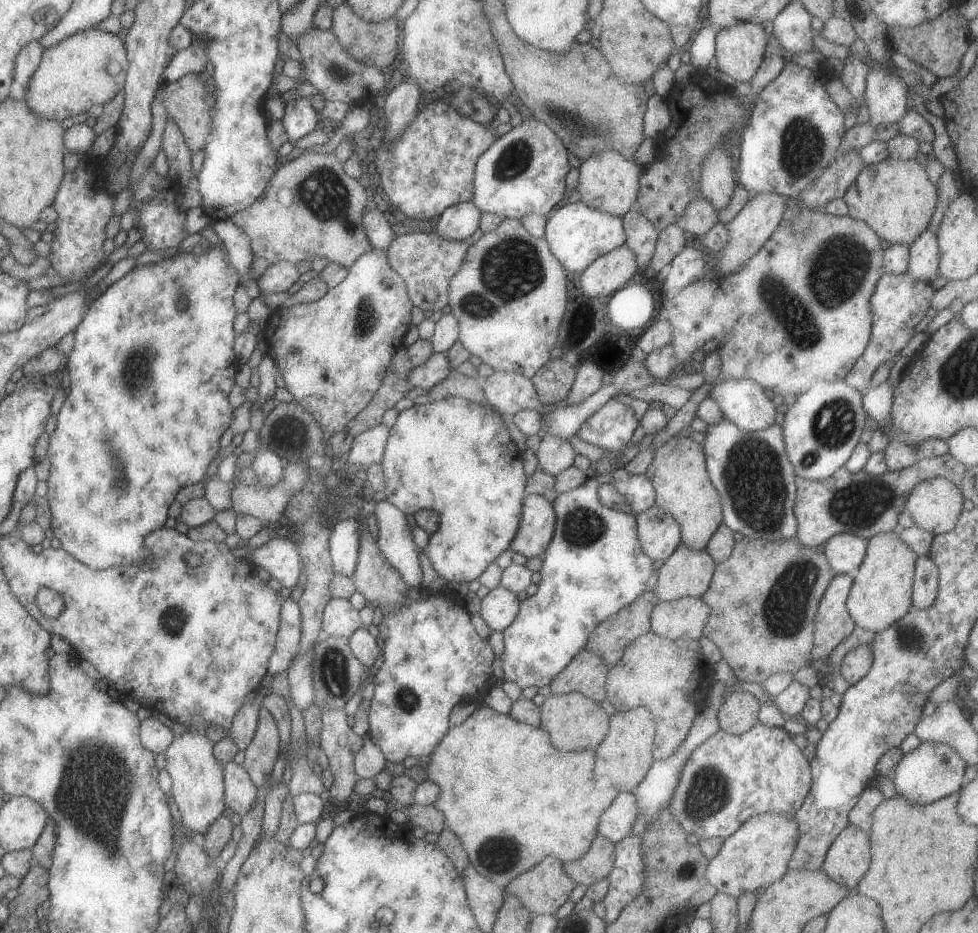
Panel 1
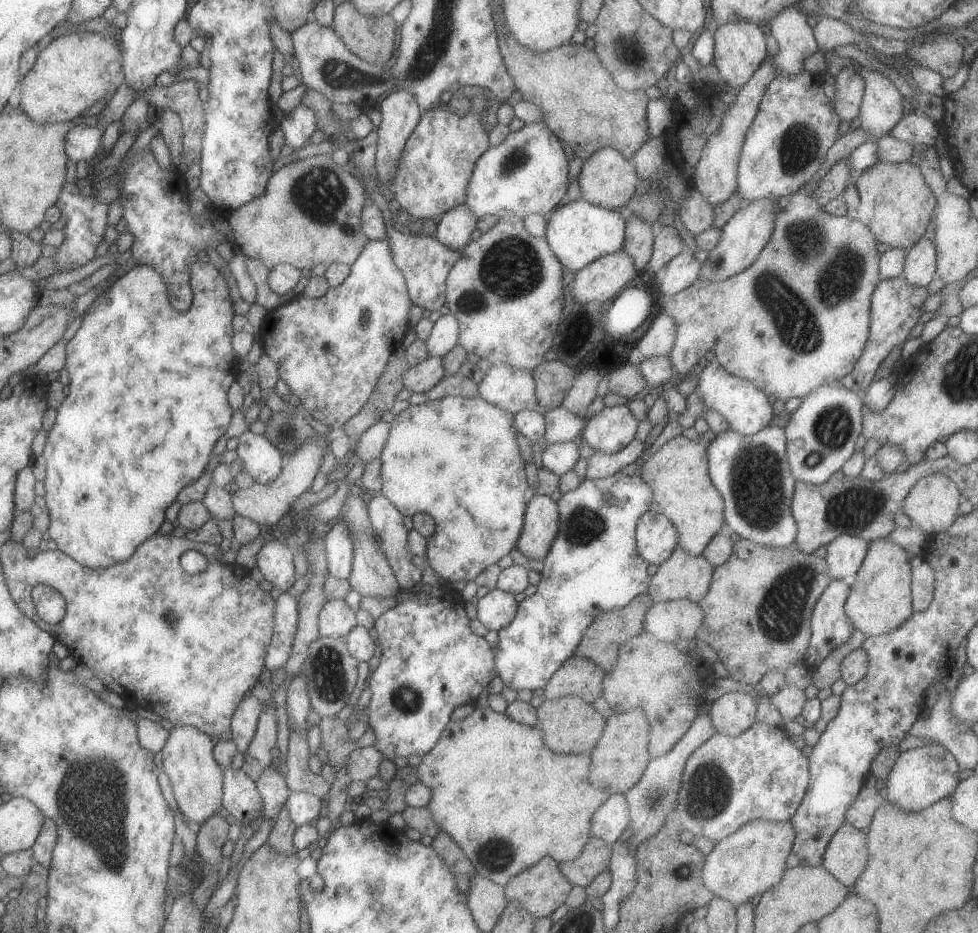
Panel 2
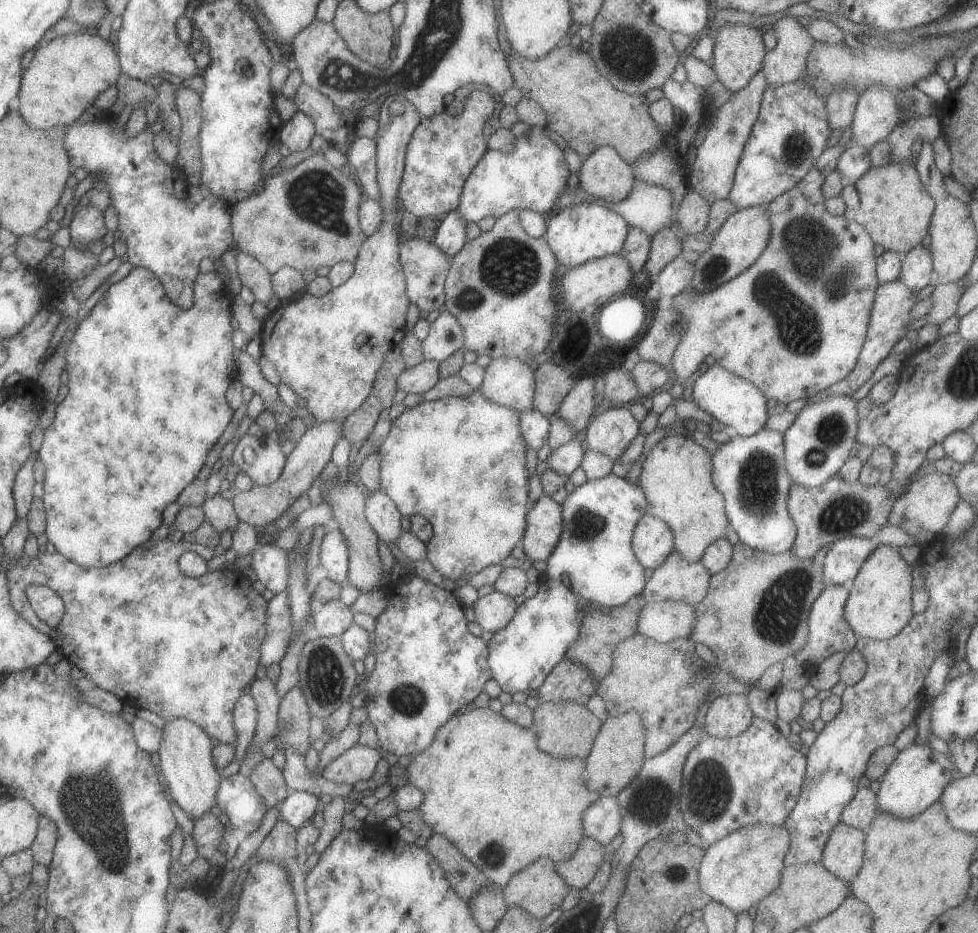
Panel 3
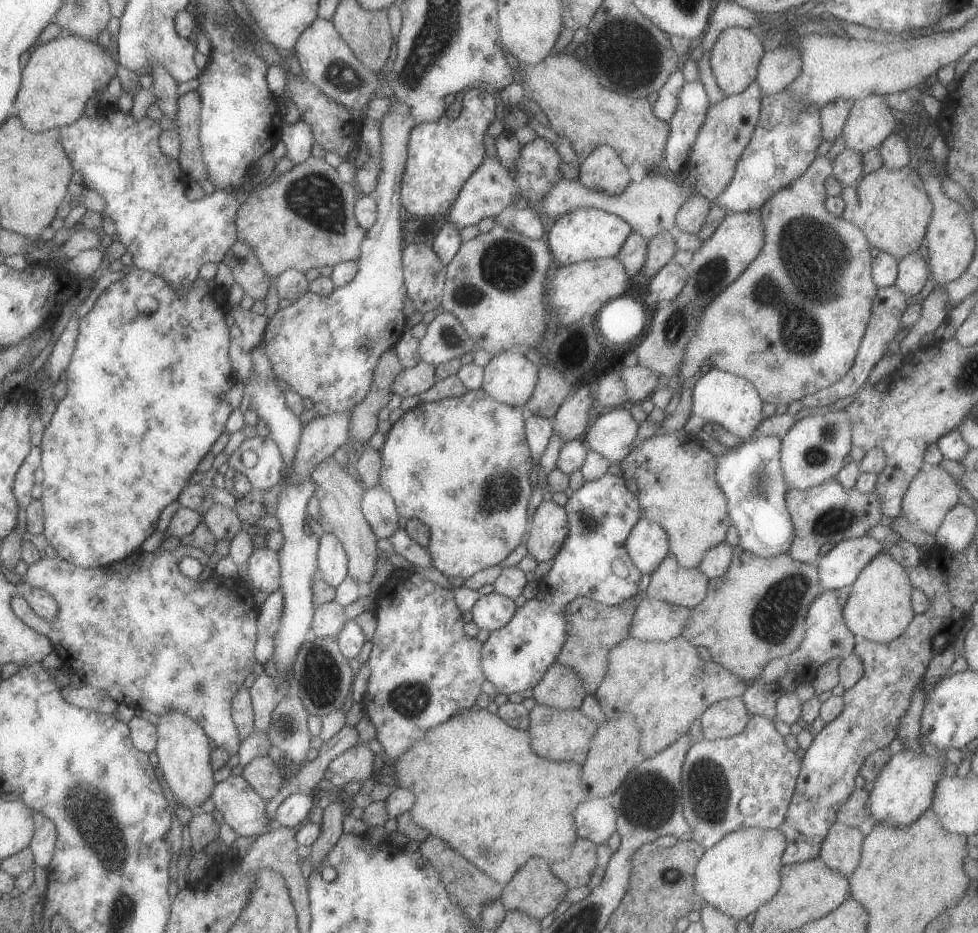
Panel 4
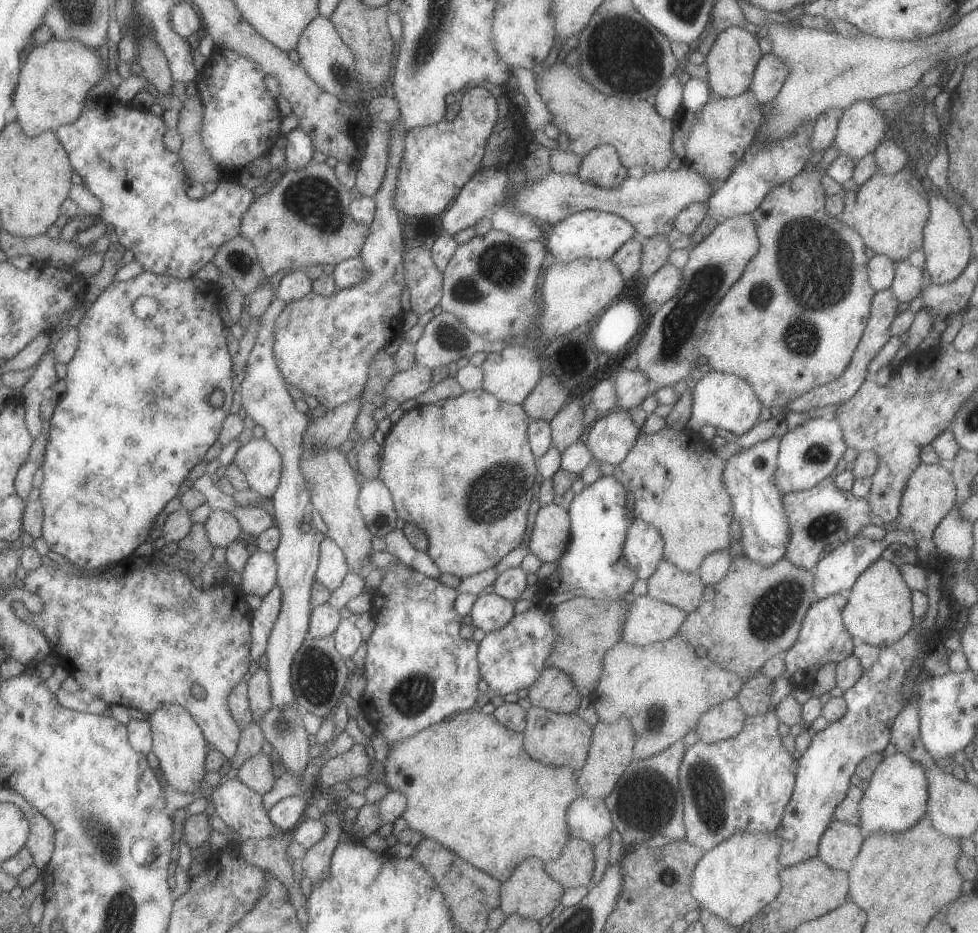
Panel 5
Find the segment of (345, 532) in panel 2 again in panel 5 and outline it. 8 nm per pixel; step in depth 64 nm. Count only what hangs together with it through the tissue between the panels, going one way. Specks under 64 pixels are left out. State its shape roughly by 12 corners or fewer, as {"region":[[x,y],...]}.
{"region":[[332,538],[320,547],[315,580],[336,593],[347,558]]}

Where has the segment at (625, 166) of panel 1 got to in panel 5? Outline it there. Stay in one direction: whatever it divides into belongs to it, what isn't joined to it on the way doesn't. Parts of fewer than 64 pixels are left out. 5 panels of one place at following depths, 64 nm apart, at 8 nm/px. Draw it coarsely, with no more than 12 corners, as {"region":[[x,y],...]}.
{"region":[[600,145],[581,158],[579,177],[620,188],[628,170],[618,151]]}

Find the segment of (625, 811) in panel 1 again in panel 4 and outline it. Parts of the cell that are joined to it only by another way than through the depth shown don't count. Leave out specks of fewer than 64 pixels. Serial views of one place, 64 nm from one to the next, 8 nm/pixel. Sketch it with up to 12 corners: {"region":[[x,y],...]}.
{"region":[[609,798],[574,810],[578,837],[598,847],[616,833]]}

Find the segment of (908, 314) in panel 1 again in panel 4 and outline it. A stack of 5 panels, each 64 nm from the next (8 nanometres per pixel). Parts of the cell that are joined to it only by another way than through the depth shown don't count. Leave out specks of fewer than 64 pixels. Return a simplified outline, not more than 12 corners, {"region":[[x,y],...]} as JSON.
{"region":[[877,288],[848,374],[800,399],[815,408],[854,396],[902,326],[908,298]]}

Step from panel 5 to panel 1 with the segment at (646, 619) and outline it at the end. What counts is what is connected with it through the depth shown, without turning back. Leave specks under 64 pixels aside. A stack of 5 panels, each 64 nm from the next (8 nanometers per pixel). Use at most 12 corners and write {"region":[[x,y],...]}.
{"region":[[701,597],[660,601],[654,634],[698,641],[710,618]]}

